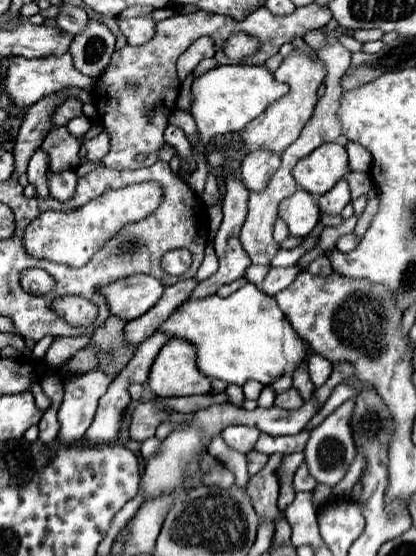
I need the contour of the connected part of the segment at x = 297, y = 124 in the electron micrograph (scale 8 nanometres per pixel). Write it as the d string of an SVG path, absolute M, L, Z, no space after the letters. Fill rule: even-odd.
M294 49L290 55L286 55L282 65L274 73L274 79L290 85L290 91L286 97L272 103L272 107L268 107L268 111L264 111L264 115L260 115L260 119L254 119L252 123L248 123L248 127L244 127L244 131L240 131L244 153L256 151L256 149L268 149L276 155L282 155L284 149L300 135L306 121L312 117L316 101L318 101L316 91L318 91L320 83L324 81L324 77L326 77L324 63L310 59L310 55L304 53L302 49Z

